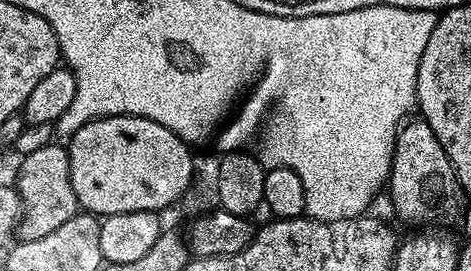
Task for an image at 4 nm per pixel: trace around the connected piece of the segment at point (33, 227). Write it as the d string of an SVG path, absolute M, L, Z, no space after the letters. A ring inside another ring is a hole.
M51 143L40 147L40 151L32 151L21 158L22 166L18 169L18 181L16 188L22 196L22 218L18 220L17 236L24 241L32 239L44 239L44 235L52 235L56 227L68 223L68 219L75 217L80 211L76 191L72 191L72 175L70 174L70 155L65 144Z

